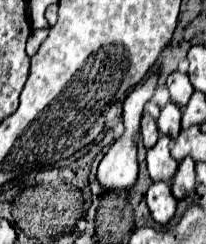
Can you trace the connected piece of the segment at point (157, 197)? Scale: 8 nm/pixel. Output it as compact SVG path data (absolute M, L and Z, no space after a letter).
M153 182L147 190L147 206L151 210L151 216L159 224L167 224L177 208L177 200L173 198L173 192L169 190L169 184L165 182Z

